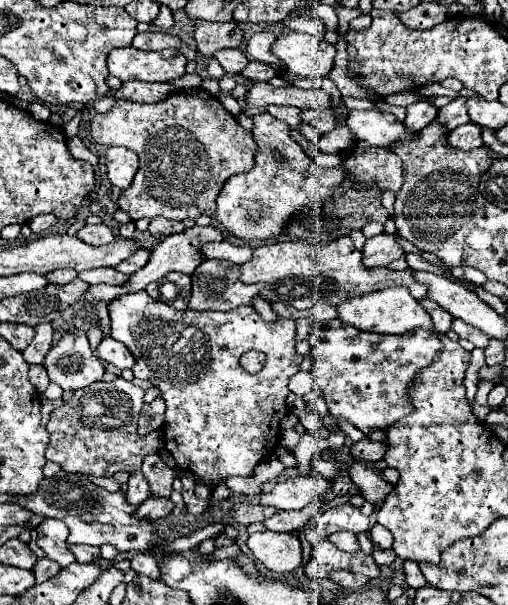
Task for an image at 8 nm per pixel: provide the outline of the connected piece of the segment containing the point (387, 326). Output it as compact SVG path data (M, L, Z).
M394 287L394 289L384 289L384 291L374 291L370 295L362 295L356 299L348 299L338 305L338 317L360 329L360 331L372 331L372 333L388 333L388 335L402 335L406 331L412 331L416 327L432 331L432 321L430 315L424 311L420 301L416 301L406 287Z

